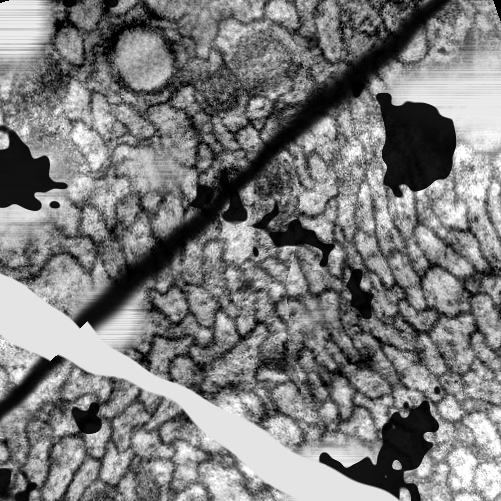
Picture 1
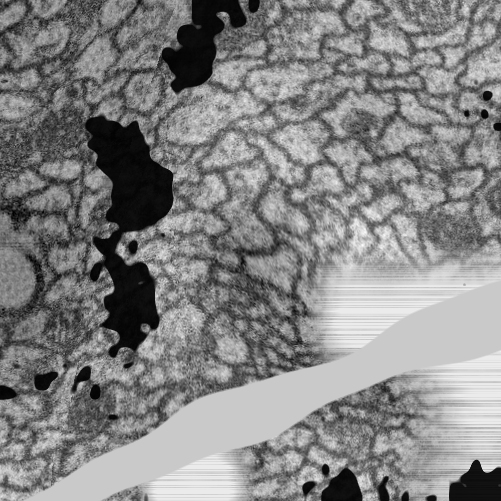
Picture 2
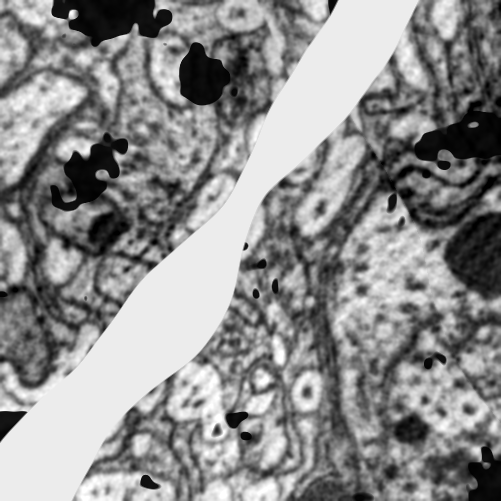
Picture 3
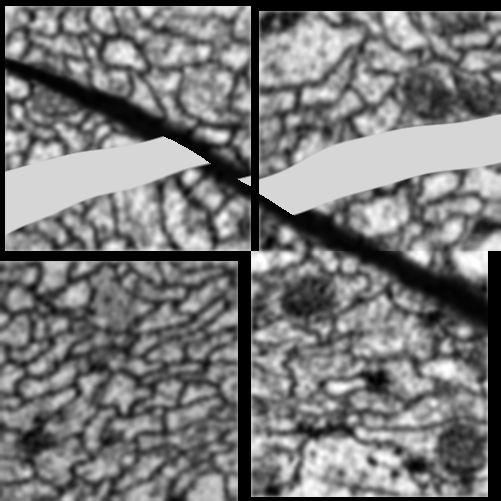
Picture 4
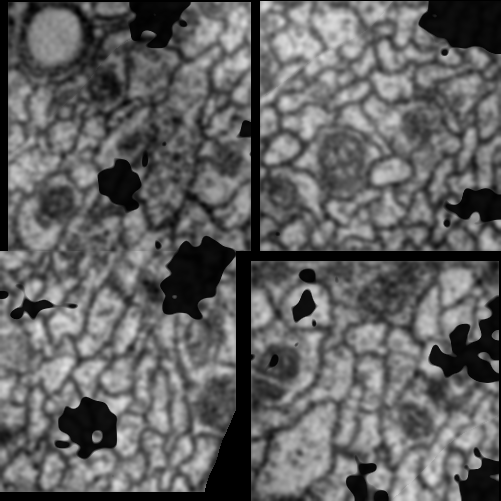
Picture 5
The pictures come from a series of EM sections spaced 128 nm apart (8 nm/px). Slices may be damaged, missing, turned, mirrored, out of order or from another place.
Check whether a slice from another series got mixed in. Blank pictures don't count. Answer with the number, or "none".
3

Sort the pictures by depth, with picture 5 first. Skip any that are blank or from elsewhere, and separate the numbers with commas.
5, 2, 1, 4

